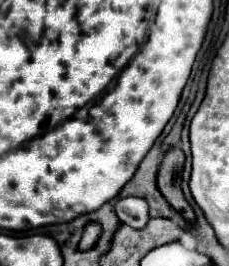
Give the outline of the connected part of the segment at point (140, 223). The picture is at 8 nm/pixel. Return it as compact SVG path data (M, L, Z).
M125 197L115 203L115 213L123 225L143 229L149 221L149 207L139 197Z

